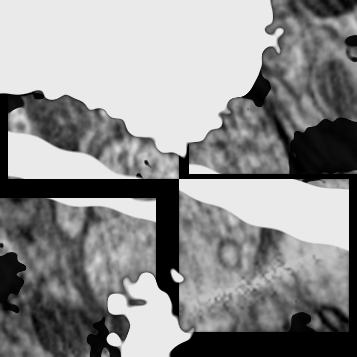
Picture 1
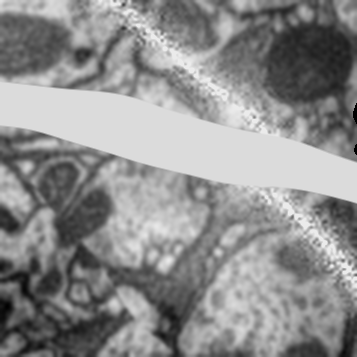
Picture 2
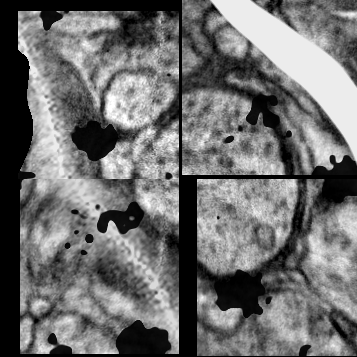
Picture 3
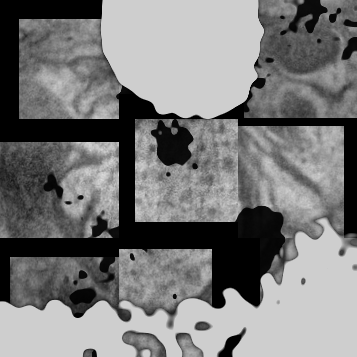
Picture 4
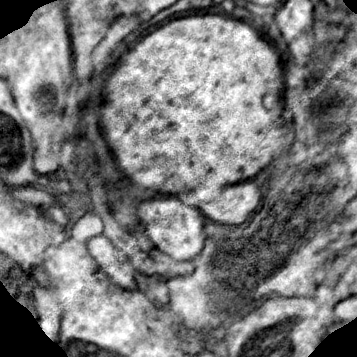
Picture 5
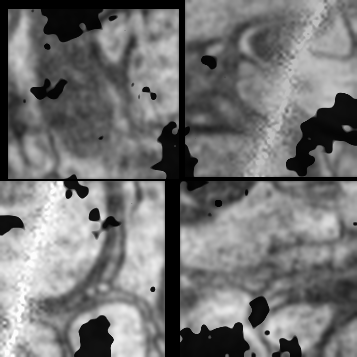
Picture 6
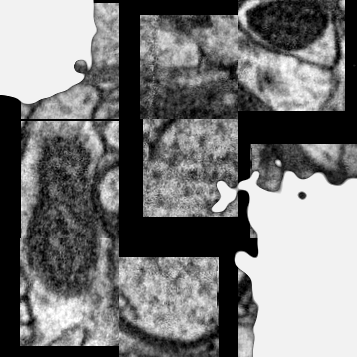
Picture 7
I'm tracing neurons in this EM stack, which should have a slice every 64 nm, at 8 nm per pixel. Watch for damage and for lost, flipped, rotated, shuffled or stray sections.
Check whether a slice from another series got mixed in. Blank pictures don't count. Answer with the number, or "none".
2

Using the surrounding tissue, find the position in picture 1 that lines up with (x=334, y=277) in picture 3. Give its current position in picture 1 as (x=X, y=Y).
(x=323, y=274)

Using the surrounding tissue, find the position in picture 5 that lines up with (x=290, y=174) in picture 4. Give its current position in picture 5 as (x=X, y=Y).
(x=75, y=46)

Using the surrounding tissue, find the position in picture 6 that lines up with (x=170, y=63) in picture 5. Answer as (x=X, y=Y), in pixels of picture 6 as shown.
(x=68, y=210)

